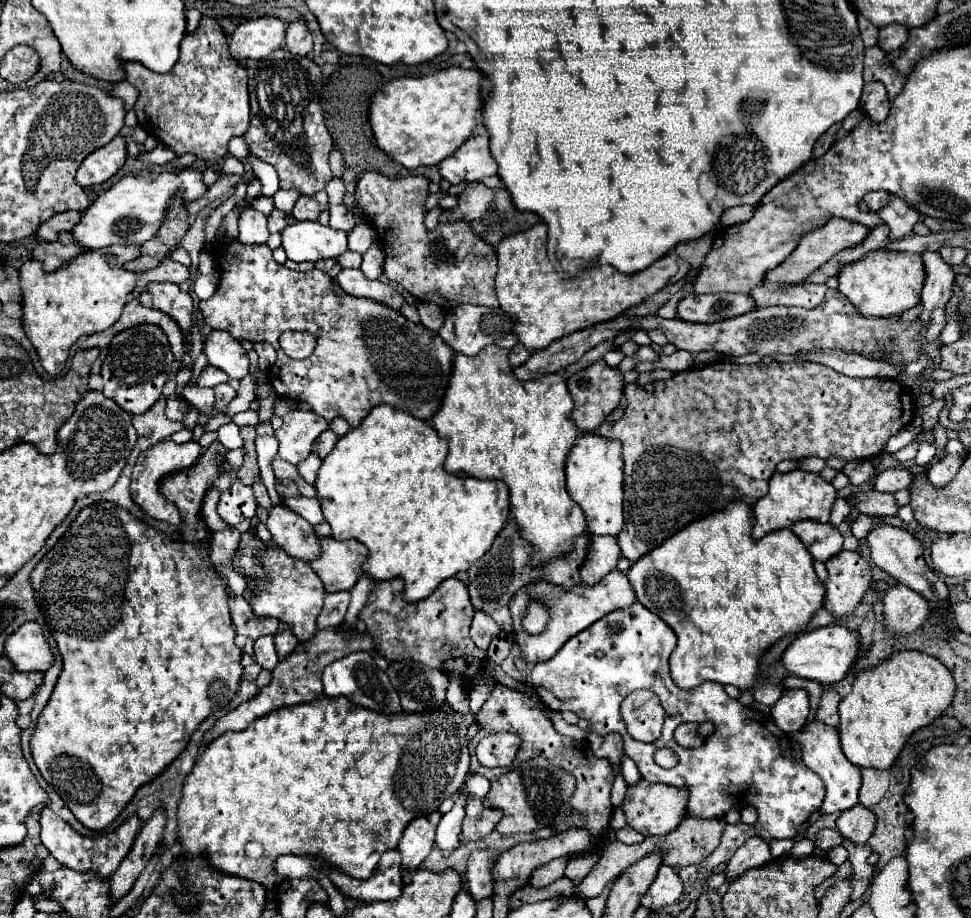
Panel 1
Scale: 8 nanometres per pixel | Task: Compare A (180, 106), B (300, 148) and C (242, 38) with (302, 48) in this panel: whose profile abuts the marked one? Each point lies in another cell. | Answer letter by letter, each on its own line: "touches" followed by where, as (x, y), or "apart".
A: apart
B: touches (295, 52)
C: touches (284, 35)

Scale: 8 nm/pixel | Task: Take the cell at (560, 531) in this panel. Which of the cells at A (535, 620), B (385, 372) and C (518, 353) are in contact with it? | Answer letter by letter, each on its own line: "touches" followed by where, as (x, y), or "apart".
A: apart
B: touches (446, 386)
C: touches (509, 360)

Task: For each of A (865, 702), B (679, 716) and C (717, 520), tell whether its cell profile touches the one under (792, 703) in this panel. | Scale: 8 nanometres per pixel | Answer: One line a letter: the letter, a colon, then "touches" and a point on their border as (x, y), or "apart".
A: apart
B: touches (776, 724)
C: touches (777, 700)

